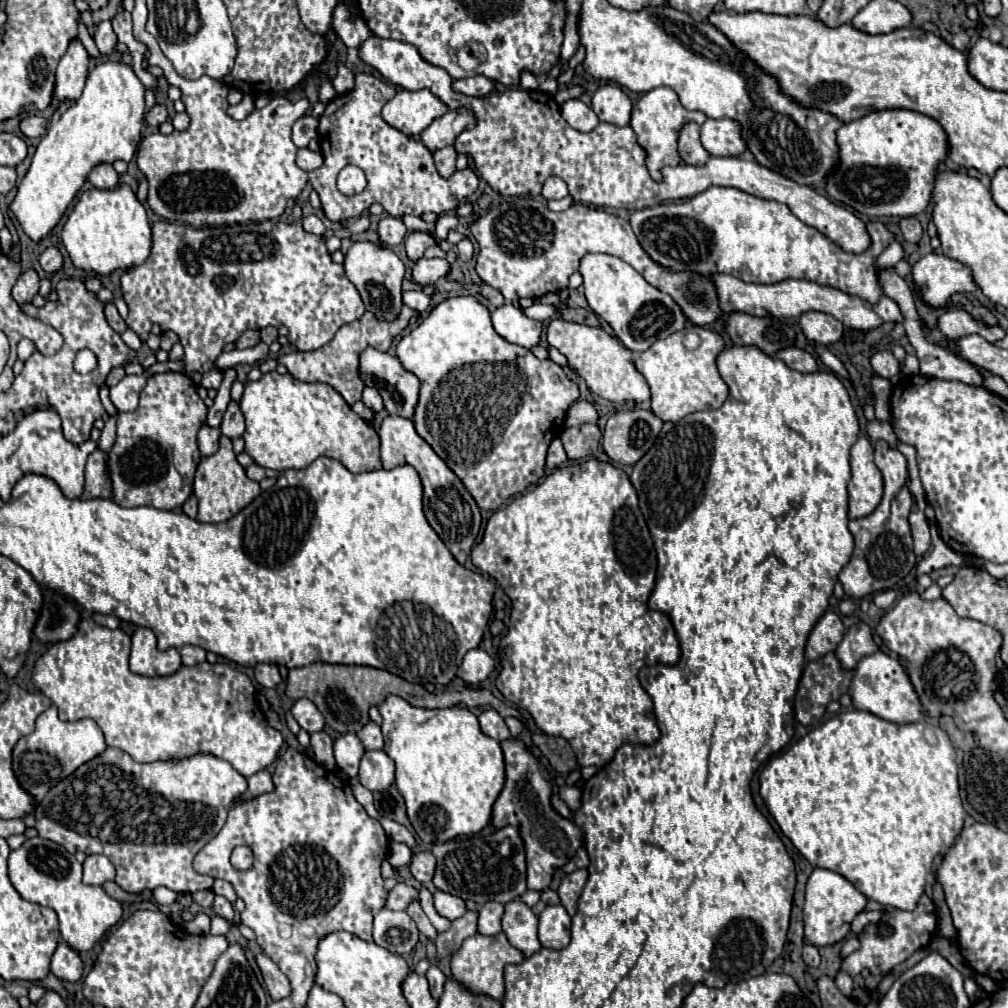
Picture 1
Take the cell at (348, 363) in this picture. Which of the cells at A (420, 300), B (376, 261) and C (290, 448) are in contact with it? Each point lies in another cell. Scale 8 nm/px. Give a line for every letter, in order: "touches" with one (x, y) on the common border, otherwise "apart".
A: touches (410, 307)
B: touches (385, 319)
C: touches (321, 382)

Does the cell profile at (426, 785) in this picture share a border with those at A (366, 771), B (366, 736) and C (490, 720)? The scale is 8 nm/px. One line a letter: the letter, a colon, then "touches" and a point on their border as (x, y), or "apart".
A: touches (393, 763)
B: touches (382, 736)
C: touches (485, 733)

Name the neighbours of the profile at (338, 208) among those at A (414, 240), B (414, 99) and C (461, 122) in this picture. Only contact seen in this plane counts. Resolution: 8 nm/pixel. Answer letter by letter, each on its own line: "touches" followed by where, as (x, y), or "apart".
A: apart
B: touches (389, 123)
C: touches (424, 145)

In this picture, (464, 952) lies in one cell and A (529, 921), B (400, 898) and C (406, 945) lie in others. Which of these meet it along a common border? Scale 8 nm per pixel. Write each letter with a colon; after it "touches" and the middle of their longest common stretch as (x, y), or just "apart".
A: touches (512, 945)
B: apart
C: apart

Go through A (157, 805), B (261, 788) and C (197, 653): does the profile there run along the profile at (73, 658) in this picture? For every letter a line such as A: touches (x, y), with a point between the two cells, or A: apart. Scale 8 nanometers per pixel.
A: touches (180, 757)
B: touches (257, 771)
C: touches (195, 664)

